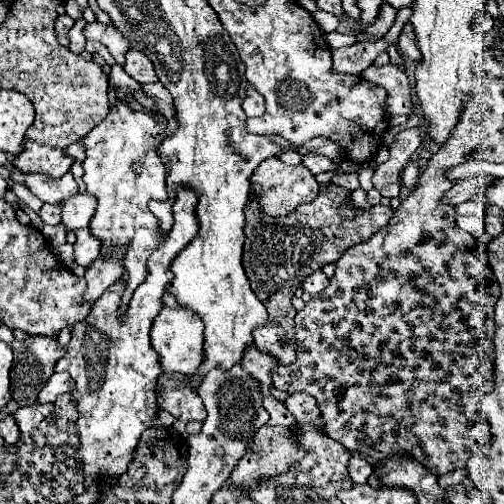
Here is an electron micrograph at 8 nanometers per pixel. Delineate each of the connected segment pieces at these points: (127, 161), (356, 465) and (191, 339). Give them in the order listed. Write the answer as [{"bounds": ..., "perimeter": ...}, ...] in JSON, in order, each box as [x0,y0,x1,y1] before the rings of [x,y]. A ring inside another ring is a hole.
[{"bounds":[81,65,167,311],"perimeter":[[[113,65],[109,73],[109,87],[115,91],[117,99],[109,105],[107,117],[95,125],[85,137],[81,137],[81,145],[85,147],[83,161],[83,181],[87,191],[97,197],[97,209],[89,223],[91,233],[103,241],[101,255],[105,255],[113,245],[121,245],[129,241],[129,251],[125,255],[123,267],[127,271],[127,287],[121,297],[121,311],[127,309],[131,295],[147,277],[147,261],[161,243],[167,241],[167,231],[159,229],[157,217],[149,211],[149,201],[167,201],[166,177],[167,169],[163,167],[157,149],[155,135],[167,125],[165,115],[161,111],[141,109],[135,111],[123,97],[141,97],[141,83],[129,77],[121,65]]]},{"bounds":[349,455,375,483],"perimeter":[[[353,455],[351,457],[349,473],[351,473],[351,479],[355,483],[365,483],[373,471],[375,471],[375,467],[369,461],[365,461],[361,455]]]},{"bounds":[151,307,203,373],"perimeter":[[[163,307],[151,327],[151,345],[159,353],[159,363],[163,371],[177,371],[177,373],[193,373],[197,365],[203,361],[203,331],[201,319],[187,309],[169,309]]]}]

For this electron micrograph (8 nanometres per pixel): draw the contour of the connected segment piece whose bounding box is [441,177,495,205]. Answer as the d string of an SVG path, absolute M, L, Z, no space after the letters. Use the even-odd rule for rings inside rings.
M475 177L475 179L461 179L457 181L441 199L445 201L445 205L459 205L463 201L469 201L473 195L481 193L491 181L495 181L493 177Z

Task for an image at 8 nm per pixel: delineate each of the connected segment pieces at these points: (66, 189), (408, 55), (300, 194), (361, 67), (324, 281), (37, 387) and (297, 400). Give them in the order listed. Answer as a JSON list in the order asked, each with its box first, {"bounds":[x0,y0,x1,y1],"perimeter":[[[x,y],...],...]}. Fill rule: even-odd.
[{"bounds":[11,171,79,203],"perimeter":[[[15,171],[11,175],[11,179],[27,185],[43,203],[61,203],[61,201],[67,201],[69,197],[75,197],[79,193],[77,183],[71,173],[65,173],[59,179],[49,179],[49,177],[37,175],[37,173],[25,175],[25,173]]]},{"bounds":[397,23,421,61],"perimeter":[[[407,23],[399,35],[399,41],[397,41],[397,47],[399,47],[399,53],[401,57],[405,59],[411,59],[411,61],[419,61],[421,59],[421,51],[419,51],[419,45],[417,45],[417,39],[415,39],[415,33],[413,33],[413,27]]]},{"bounds":[251,159,319,217],"perimeter":[[[265,159],[255,173],[251,175],[251,191],[259,195],[259,205],[261,209],[271,215],[271,217],[283,217],[293,213],[293,209],[301,203],[309,203],[317,197],[319,183],[315,181],[313,173],[303,167],[303,165],[287,165],[283,161],[275,159]]]},{"bounds":[333,37,391,75],"perimeter":[[[385,37],[377,39],[377,41],[359,41],[351,47],[341,47],[341,49],[333,49],[333,69],[339,73],[351,73],[351,75],[361,75],[381,51],[387,51],[387,47],[391,45],[391,41],[387,41]]]},{"bounds":[303,271,329,295],"perimeter":[[[317,271],[317,273],[311,273],[305,281],[303,281],[303,289],[307,291],[307,293],[311,293],[311,295],[317,295],[317,293],[321,293],[325,287],[329,285],[329,279],[321,273],[321,271]]]},{"bounds":[11,337,65,407],"perimeter":[[[27,337],[25,341],[13,341],[13,367],[11,367],[11,393],[13,399],[19,403],[19,407],[27,407],[37,403],[39,391],[45,387],[49,377],[53,375],[55,363],[59,357],[63,357],[65,349],[59,349],[55,337]]]},{"bounds":[285,393,319,425],"perimeter":[[[293,393],[285,399],[285,407],[289,409],[289,413],[297,419],[299,425],[305,423],[315,423],[319,419],[319,409],[317,409],[317,401],[313,397],[309,397],[307,393]]]}]

